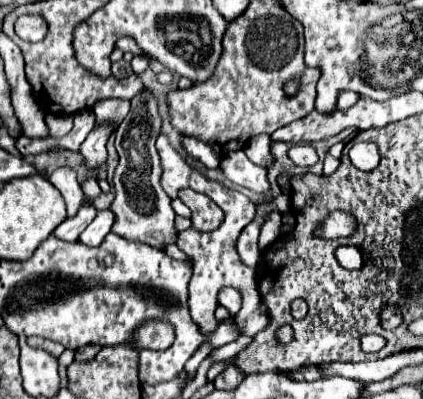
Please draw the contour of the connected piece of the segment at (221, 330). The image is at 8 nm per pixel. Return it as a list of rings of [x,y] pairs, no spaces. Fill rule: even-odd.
[[[227,319],[227,321],[221,321],[221,323],[219,323],[217,331],[209,337],[209,341],[211,341],[213,347],[217,349],[217,347],[227,345],[229,341],[233,341],[233,339],[237,339],[237,337],[239,337],[239,333],[237,333],[237,327],[233,325],[233,319]]]

